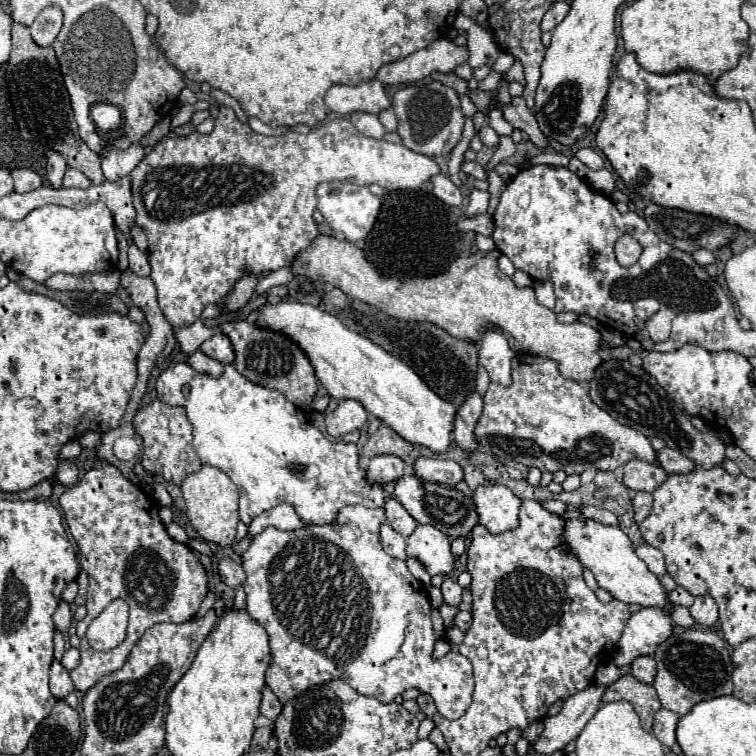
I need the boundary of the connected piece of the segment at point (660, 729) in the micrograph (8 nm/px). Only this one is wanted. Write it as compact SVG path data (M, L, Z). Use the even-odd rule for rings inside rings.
M663 707L653 717L653 733L667 747L675 745L675 723L677 721L679 721L679 715Z

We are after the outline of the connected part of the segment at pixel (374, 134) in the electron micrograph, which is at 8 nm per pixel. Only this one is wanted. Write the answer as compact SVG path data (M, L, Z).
M351 113L351 123L357 127L359 133L363 133L365 137L371 137L371 139L383 139L385 135L385 129L383 125L379 123L377 115L371 115L371 113Z

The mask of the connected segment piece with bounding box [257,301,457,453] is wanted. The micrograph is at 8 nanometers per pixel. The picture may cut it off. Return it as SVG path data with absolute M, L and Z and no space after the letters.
M281 301L275 305L265 303L261 307L257 323L259 323L259 327L271 327L273 331L283 331L287 337L295 339L295 343L299 343L299 347L303 347L303 351L311 359L311 365L315 367L315 375L317 375L319 383L327 389L327 393L331 397L359 401L367 409L367 413L381 419L395 433L399 433L405 441L423 445L423 447L431 449L433 453L445 453L449 449L449 445L453 443L451 433L453 433L453 421L455 421L457 407L451 405L449 401L443 401L407 363L397 359L389 351L381 349L379 345L375 345L367 337L347 329L331 313L327 313L319 307L313 307L313 305L297 303L297 301Z

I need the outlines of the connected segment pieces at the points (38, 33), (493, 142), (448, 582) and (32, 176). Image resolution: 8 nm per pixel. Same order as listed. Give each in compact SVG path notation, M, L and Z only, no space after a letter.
M59 7L43 9L31 25L33 41L39 47L49 47L61 31L61 23L63 23L63 13L59 11Z
M485 123L481 129L479 129L479 133L477 133L477 137L481 139L481 143L483 145L487 145L487 147L497 147L497 143L499 143L499 135Z
M445 577L443 579L443 585L441 585L441 593L443 593L443 599L447 605L453 605L457 607L461 603L461 585L457 581L453 581L451 577Z
M15 169L15 171L11 171L11 177L13 177L13 183L15 183L13 189L17 193L27 193L27 191L39 189L43 185L41 177L31 169Z

